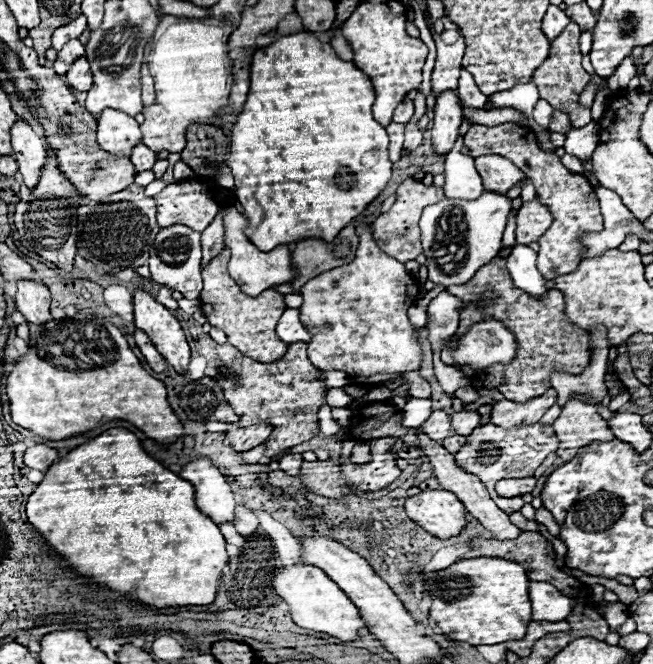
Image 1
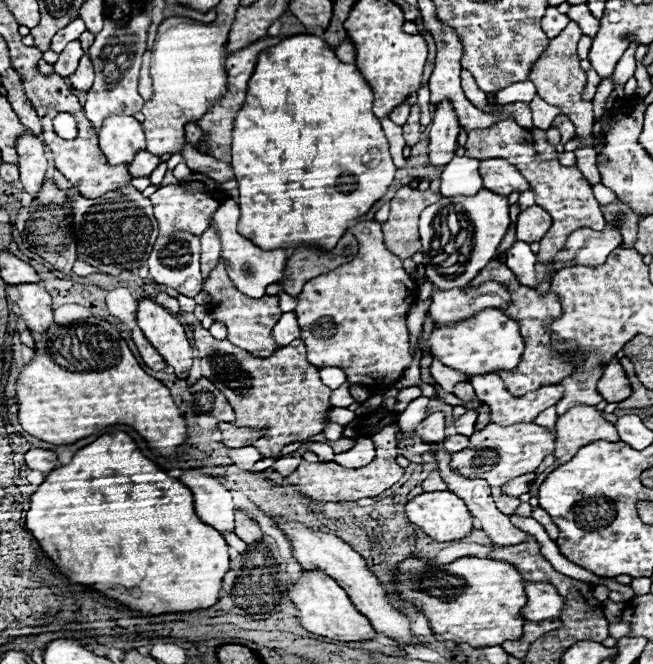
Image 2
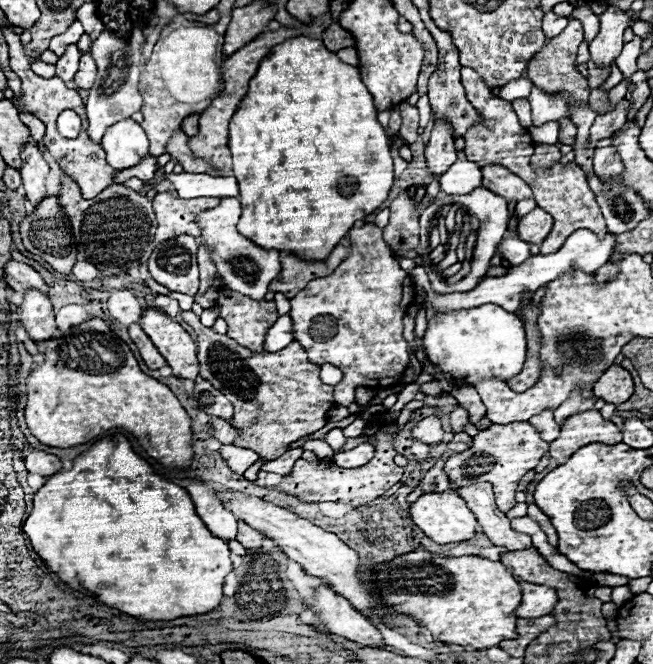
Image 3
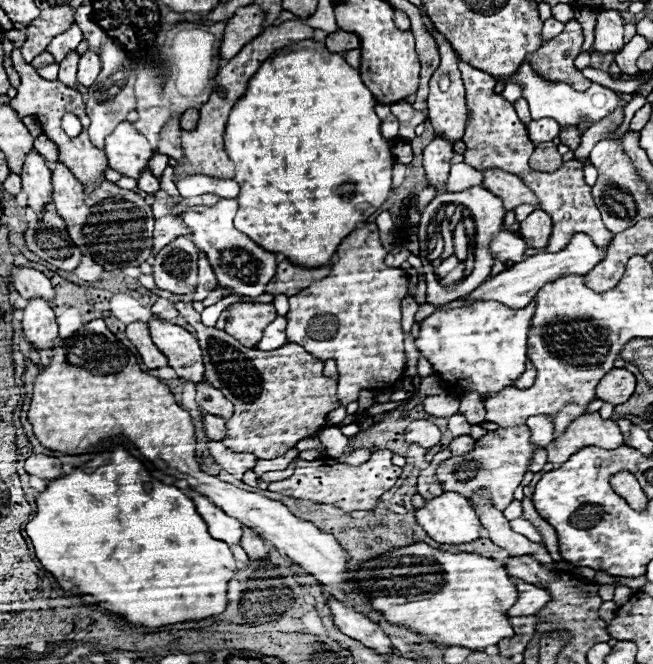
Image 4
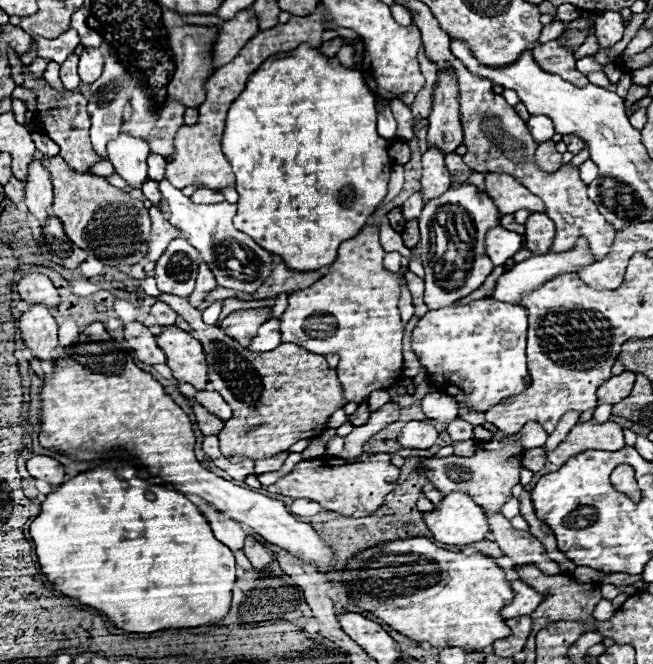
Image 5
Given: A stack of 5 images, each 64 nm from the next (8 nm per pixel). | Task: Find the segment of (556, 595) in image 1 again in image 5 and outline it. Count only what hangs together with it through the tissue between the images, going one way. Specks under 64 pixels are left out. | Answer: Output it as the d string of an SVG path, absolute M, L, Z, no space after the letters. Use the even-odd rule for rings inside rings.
M512 580L510 584L514 588L514 600L510 604L506 604L506 608L502 608L502 618L508 620L508 618L532 614L540 606L542 596L538 592L534 592L530 586L526 586L522 580Z

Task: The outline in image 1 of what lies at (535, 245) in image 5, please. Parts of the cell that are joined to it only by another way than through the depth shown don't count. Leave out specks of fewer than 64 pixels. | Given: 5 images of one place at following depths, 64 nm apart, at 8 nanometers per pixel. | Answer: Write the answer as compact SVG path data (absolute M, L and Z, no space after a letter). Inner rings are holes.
M532 200L518 210L516 224L518 224L516 242L530 244L530 242L536 242L538 236L542 236L550 228L552 214L544 204L540 204L538 200Z

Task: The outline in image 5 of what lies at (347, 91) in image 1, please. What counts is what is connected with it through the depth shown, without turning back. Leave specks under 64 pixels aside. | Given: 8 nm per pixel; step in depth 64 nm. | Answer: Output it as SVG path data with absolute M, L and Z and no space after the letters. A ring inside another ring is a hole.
M302 44L296 48L290 56L280 60L266 60L250 78L244 88L244 92L234 100L234 104L228 110L226 118L226 130L222 138L222 148L226 158L232 162L234 174L236 174L236 190L238 190L238 214L234 216L236 230L248 234L254 238L262 248L266 248L272 254L278 254L282 262L288 268L294 270L310 270L310 268L324 268L330 266L336 260L336 250L342 240L348 240L356 236L370 214L378 208L382 198L386 196L390 172L392 172L392 160L388 156L388 140L378 136L376 132L376 104L374 104L374 92L364 84L364 78L358 70L346 70L338 58L326 58L318 50L310 48L308 44Z

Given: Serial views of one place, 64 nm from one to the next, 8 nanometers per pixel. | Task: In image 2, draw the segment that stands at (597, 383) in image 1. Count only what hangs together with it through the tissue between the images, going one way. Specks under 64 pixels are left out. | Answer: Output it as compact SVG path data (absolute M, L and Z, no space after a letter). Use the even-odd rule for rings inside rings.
M602 368L596 372L576 372L562 380L560 384L564 386L564 398L556 404L556 414L562 416L562 412L570 410L574 404L586 404L586 406L596 406L604 398L596 392L596 382L602 376Z

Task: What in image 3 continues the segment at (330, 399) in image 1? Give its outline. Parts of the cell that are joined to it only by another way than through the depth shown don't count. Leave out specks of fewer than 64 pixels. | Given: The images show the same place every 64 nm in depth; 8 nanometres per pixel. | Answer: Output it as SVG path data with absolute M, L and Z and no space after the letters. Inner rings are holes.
M364 224L348 232L350 254L326 278L310 280L290 304L294 338L304 346L314 364L334 364L342 370L344 380L335 386L338 406L350 406L358 386L378 388L392 386L410 364L406 340L402 336L404 308L414 302L412 278L398 266L390 246L382 240L376 224ZM318 318L332 318L336 326L312 326ZM362 358L362 372L354 372Z

